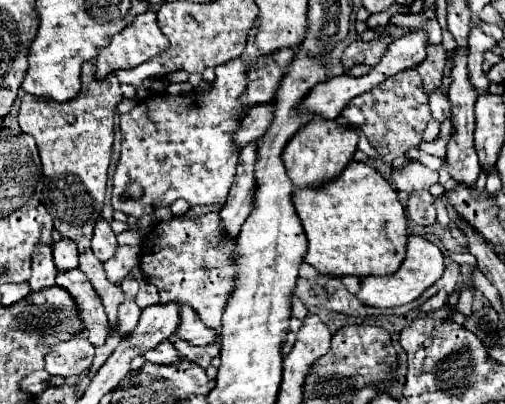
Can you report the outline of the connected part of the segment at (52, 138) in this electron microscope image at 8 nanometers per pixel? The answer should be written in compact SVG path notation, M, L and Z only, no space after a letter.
M110 73L106 79L102 79L102 83L96 79L90 79L88 83L84 81L78 97L64 103L58 103L54 99L28 99L28 95L24 95L18 111L18 125L24 133L36 139L42 159L42 173L46 177L46 187L42 191L44 207L52 215L54 229L60 231L62 237L76 241L80 251L80 271L84 271L84 275L100 295L112 329L118 327L116 311L126 295L120 285L108 281L102 261L98 261L98 257L94 257L90 249L90 237L94 221L98 221L104 203L114 141L114 113L120 101L120 83L116 75Z

